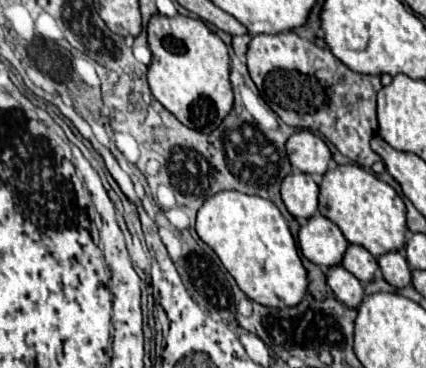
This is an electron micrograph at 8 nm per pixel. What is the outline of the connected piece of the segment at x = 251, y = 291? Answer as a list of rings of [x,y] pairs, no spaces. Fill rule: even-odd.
[[[234,190],[218,192],[198,210],[196,232],[216,252],[250,300],[282,310],[296,306],[306,296],[308,272],[302,266],[296,240],[284,216],[270,200]]]

